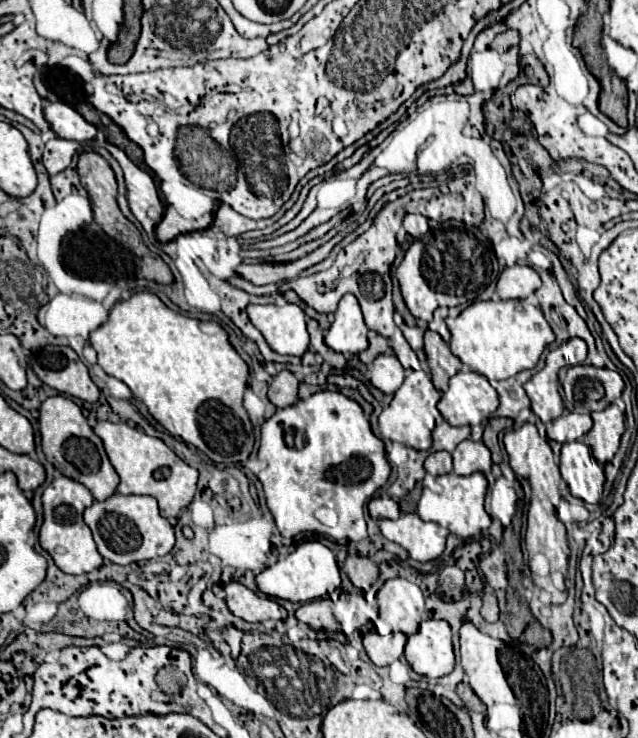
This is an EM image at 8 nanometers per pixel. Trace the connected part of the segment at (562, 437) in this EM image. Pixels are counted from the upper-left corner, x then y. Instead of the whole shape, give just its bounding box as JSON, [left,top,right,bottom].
[547,412,593,444]

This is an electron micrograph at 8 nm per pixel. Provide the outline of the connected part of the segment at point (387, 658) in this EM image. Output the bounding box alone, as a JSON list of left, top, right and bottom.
[363,632,407,666]

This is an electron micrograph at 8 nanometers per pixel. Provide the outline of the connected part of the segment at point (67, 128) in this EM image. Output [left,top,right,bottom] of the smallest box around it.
[43,102,95,142]

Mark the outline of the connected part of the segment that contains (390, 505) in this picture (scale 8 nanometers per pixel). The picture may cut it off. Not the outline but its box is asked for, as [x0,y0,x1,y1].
[369,496,399,520]

